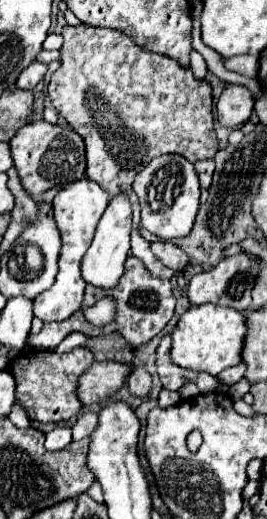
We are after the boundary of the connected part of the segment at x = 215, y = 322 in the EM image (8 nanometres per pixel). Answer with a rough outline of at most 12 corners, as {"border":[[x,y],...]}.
{"border":[[190,306],[174,328],[174,364],[212,376],[242,362],[246,314]]}

